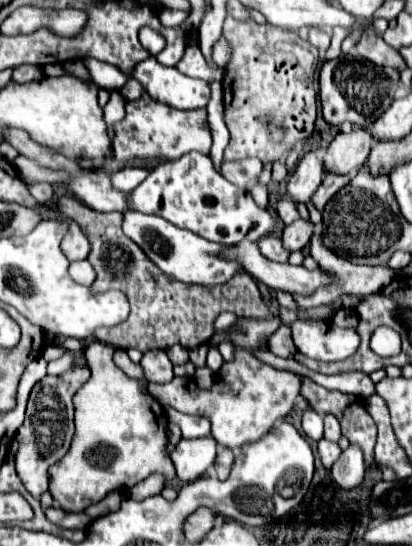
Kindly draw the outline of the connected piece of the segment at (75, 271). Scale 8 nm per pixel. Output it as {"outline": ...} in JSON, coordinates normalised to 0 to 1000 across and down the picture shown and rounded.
{"outline":[[[214,476],[175,480],[167,487],[167,500],[184,518],[223,522],[233,509],[233,498]]]}

